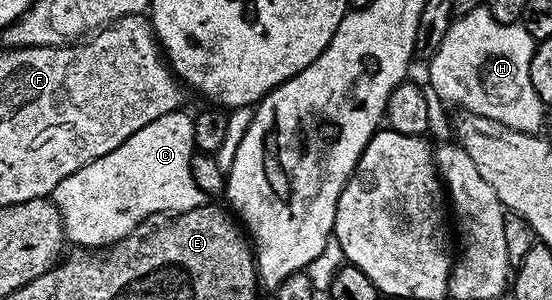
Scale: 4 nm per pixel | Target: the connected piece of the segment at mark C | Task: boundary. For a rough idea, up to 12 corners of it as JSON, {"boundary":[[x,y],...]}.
{"boundary":[[192,116],[154,118],[58,182],[69,245],[205,203]]}

